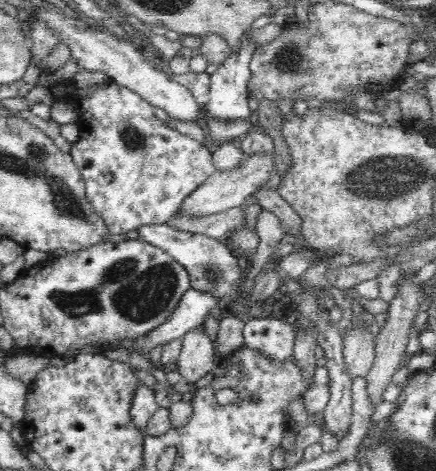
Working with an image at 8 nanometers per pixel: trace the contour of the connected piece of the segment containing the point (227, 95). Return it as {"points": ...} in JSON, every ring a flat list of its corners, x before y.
{"points":[[247,28,239,38,239,44,235,52,229,55,229,58,222,62,216,72,210,74,210,100,203,107,205,113,211,117,223,118,225,120,249,119,254,118,254,114,249,109,249,79,251,74,250,62,253,60,253,54,257,50,258,43,252,35,253,28]]}

